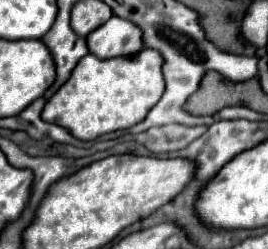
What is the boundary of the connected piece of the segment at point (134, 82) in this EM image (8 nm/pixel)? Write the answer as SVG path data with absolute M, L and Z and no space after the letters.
M141 49L141 53L121 59L97 59L85 55L71 77L47 101L41 119L67 129L81 141L93 141L99 135L129 129L145 117L145 111L161 99L165 81L161 75L161 55L155 49Z

